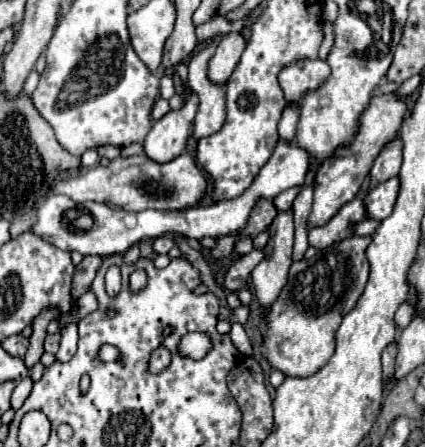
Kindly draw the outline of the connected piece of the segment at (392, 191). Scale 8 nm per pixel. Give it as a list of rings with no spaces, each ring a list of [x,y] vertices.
[[[390,178],[378,186],[374,186],[366,198],[364,198],[364,208],[366,208],[366,216],[374,218],[374,220],[382,220],[386,216],[390,216],[394,202],[398,198],[398,186],[400,180],[398,178]]]

